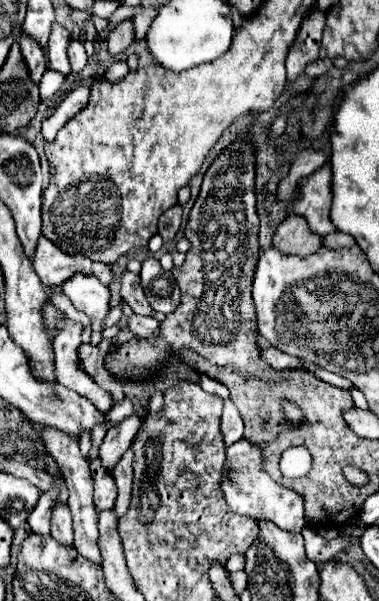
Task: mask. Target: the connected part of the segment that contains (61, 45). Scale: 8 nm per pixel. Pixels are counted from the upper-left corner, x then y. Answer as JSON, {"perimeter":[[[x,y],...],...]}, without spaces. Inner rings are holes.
{"perimeter":[[[55,22],[47,44],[47,64],[51,70],[57,70],[65,76],[71,72],[71,66],[67,60],[67,40],[69,40],[69,32]]]}

